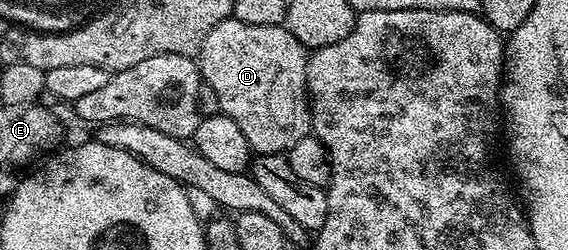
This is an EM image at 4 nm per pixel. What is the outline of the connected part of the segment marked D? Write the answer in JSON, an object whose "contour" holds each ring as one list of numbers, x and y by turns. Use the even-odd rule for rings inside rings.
{"contour":[[226,19,207,31,199,50,201,80,216,92,220,112,239,126,239,131,243,131,243,139,247,139,254,154,288,154,289,149,310,132,311,101,307,96,309,58,305,45,299,43,299,39,295,39,295,35,291,35,284,25,251,27,251,23]]}

